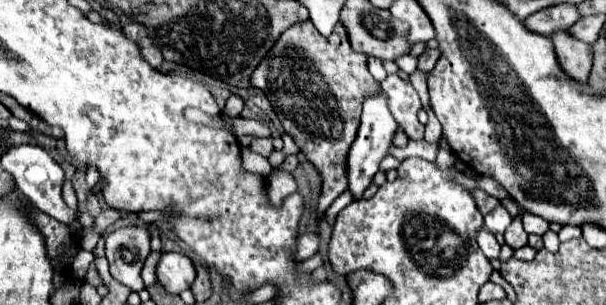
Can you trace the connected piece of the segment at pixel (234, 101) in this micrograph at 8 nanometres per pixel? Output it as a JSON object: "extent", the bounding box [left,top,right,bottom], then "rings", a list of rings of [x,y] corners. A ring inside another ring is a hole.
{"extent":[223,95,243,117],"rings":[[[231,95],[229,99],[227,99],[227,105],[225,105],[223,113],[225,113],[227,117],[239,117],[239,115],[241,115],[241,109],[243,109],[243,99],[241,99],[239,95]]]}

